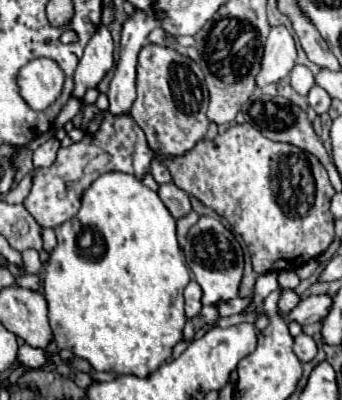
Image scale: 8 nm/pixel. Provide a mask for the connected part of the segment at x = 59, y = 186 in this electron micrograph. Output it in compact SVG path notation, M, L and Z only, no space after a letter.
M110 111L102 113L102 121L98 131L86 133L82 141L72 143L70 147L62 147L58 151L56 161L50 167L40 167L34 173L32 189L24 199L24 207L32 213L32 217L40 223L40 227L58 227L80 209L82 193L90 187L90 183L108 171L122 171L134 175L142 181L150 173L154 151L148 147L144 131L138 123L126 115L112 115Z

